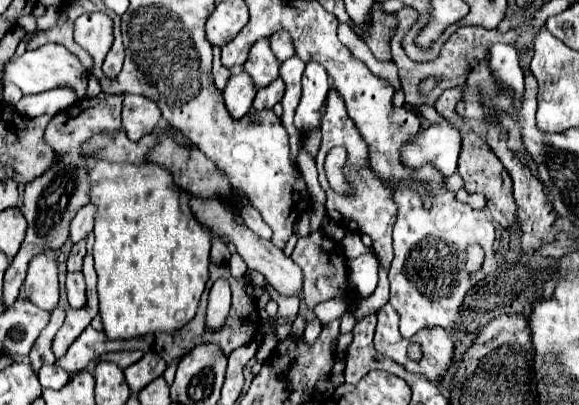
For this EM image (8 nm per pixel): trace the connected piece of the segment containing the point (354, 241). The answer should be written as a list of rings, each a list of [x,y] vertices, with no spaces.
[[[346,233],[346,237],[342,239],[340,245],[342,245],[342,251],[344,251],[344,255],[348,259],[354,259],[354,257],[358,257],[362,253],[372,253],[372,249],[368,249],[368,247],[362,245],[360,235],[356,235],[356,233]]]

